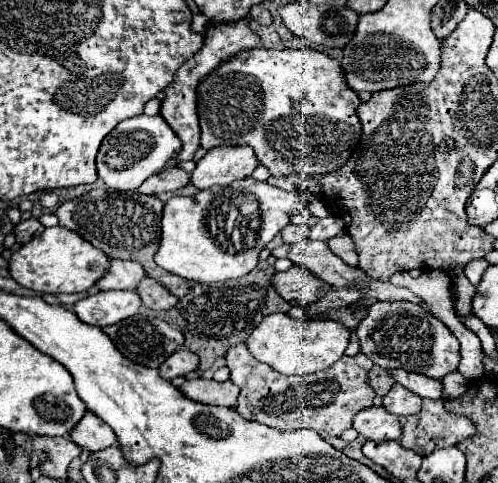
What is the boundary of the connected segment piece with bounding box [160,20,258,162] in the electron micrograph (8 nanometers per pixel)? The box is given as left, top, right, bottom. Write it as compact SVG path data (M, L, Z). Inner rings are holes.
M240 20L240 22L232 22L232 24L230 22L228 24L210 24L206 34L204 34L202 48L178 68L172 84L164 88L164 100L162 100L160 116L168 122L168 126L182 140L182 152L178 156L178 162L192 160L194 152L200 148L200 126L198 126L198 114L196 114L196 86L198 86L200 78L206 76L214 66L218 66L218 62L224 62L226 58L238 54L240 50L258 48L258 38L254 38L254 34L246 26L246 22L248 20Z

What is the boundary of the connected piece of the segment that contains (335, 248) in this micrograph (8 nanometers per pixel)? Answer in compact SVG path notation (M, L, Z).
M344 232L344 234L338 234L334 236L330 242L328 242L328 248L338 256L342 258L348 266L354 266L354 244L352 244L352 238Z

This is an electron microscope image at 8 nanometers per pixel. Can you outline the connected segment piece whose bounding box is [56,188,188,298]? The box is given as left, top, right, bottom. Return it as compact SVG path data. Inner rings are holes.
M94 188L82 194L80 198L60 204L60 208L56 208L56 216L60 218L62 228L76 232L80 238L100 248L108 258L136 260L142 264L146 276L166 286L174 296L178 298L186 296L188 282L184 278L172 276L170 272L162 270L154 262L154 252L160 242L160 218L162 218L162 202L156 196L146 196L140 192Z

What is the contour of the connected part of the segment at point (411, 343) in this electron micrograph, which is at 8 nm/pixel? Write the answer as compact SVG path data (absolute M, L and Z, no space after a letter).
M376 302L368 308L368 316L362 320L362 326L358 326L356 336L360 340L360 346L364 346L364 354L372 358L382 368L402 368L416 374L426 374L428 378L444 378L450 372L458 370L460 364L460 342L458 338L432 314L424 312L420 306L410 302Z

